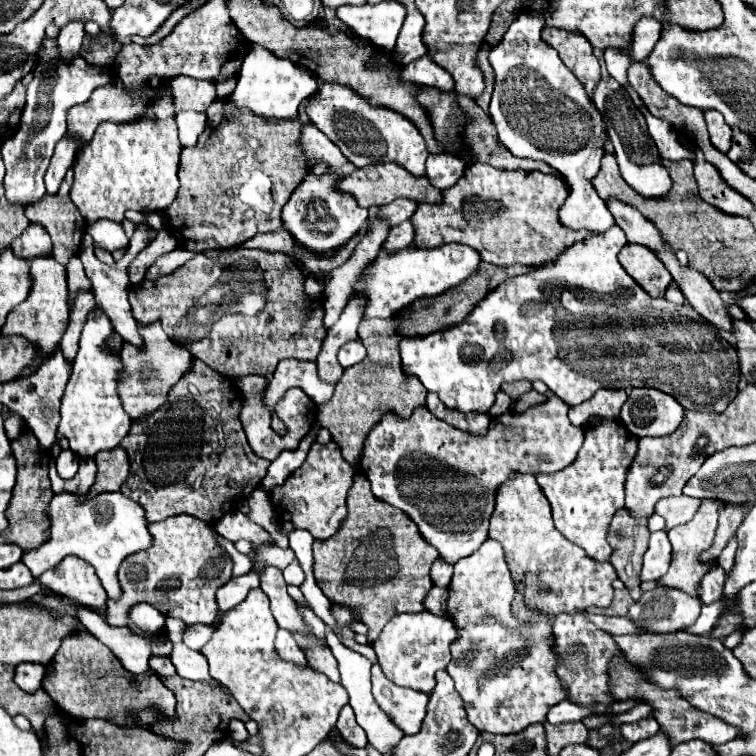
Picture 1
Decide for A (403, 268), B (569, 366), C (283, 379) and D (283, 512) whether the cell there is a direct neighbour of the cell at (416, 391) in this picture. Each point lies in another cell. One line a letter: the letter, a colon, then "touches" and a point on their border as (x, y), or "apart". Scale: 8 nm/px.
A: touches (378, 318)
B: touches (404, 370)
C: touches (329, 397)
D: touches (342, 456)

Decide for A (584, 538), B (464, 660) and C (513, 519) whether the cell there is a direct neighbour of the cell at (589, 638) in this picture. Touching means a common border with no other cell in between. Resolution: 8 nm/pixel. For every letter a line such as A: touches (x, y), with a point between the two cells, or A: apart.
A: apart
B: touches (557, 660)
C: touches (569, 612)

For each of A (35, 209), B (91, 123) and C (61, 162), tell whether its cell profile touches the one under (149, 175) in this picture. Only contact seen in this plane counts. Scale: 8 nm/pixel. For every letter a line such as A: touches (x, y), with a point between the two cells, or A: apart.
A: touches (72, 200)
B: touches (117, 123)
C: touches (75, 156)

